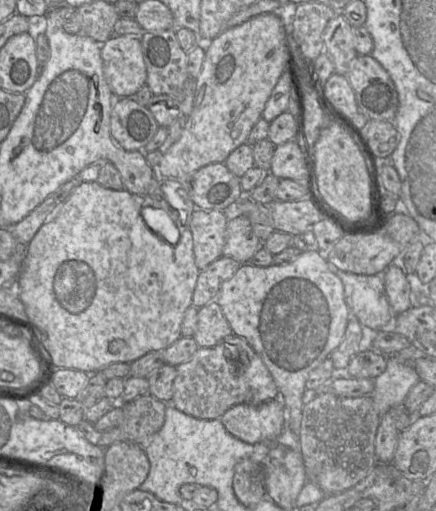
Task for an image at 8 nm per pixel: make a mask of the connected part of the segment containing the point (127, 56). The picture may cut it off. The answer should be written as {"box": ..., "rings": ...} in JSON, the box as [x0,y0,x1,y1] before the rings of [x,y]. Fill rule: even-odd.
{"box":[101,35,147,98],"rings":[[[113,35],[101,44],[103,71],[116,98],[134,95],[147,80],[140,38]]]}

